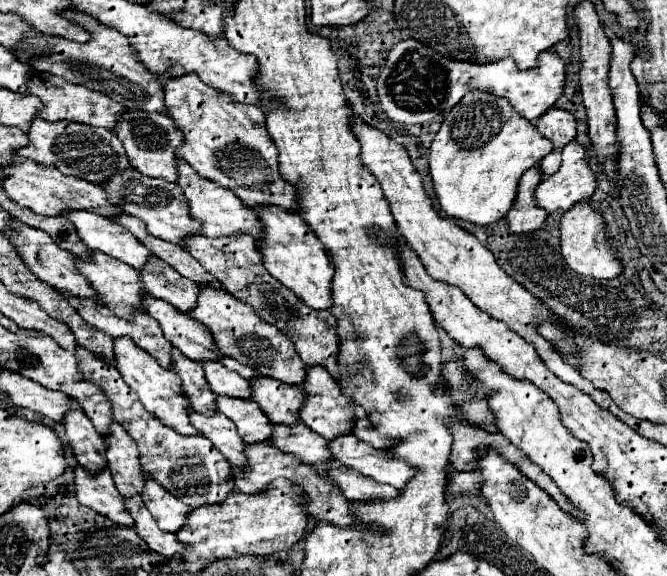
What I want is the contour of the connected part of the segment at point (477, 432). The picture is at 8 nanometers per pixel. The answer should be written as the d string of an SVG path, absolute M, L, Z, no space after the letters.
M458 421L452 423L450 463L454 465L456 471L472 471L474 461L476 461L480 449L484 449L484 447L498 449L498 453L506 461L512 461L522 473L526 473L528 479L536 481L536 485L540 485L546 493L550 493L550 497L564 511L568 511L568 501L564 501L564 497L560 497L560 491L556 489L556 485L552 485L552 481L548 481L548 477L544 477L544 473L540 473L540 469L536 469L536 465L532 465L530 461L524 461L524 455L514 445L508 445L504 441L504 437L500 437L500 433L490 433L480 427L472 427L472 425L460 425Z

